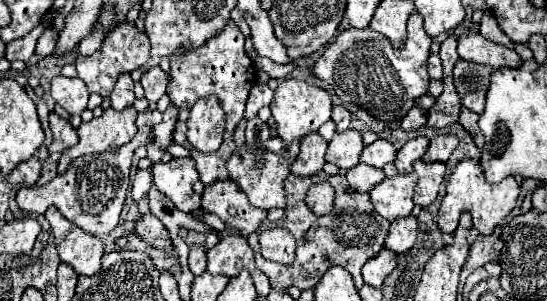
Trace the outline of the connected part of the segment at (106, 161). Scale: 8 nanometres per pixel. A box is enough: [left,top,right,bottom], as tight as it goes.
[17,127,152,235]

